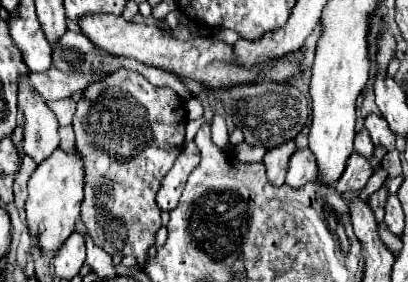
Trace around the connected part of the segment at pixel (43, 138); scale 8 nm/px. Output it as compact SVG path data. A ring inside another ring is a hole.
M24 77L20 83L18 105L26 117L22 151L24 155L40 163L46 157L50 157L52 151L60 145L56 115L46 107L46 101L32 91L28 77Z

